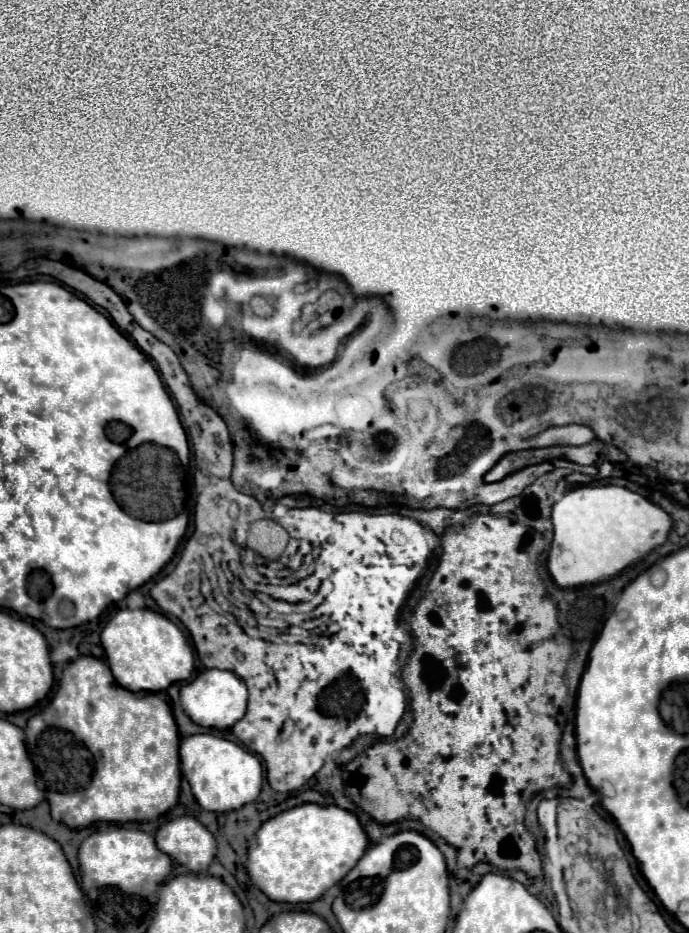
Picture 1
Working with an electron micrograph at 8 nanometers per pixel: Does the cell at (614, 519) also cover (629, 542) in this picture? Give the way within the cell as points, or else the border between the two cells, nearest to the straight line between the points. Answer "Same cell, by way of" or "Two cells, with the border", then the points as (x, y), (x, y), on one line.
Same cell, by way of (621, 530)

